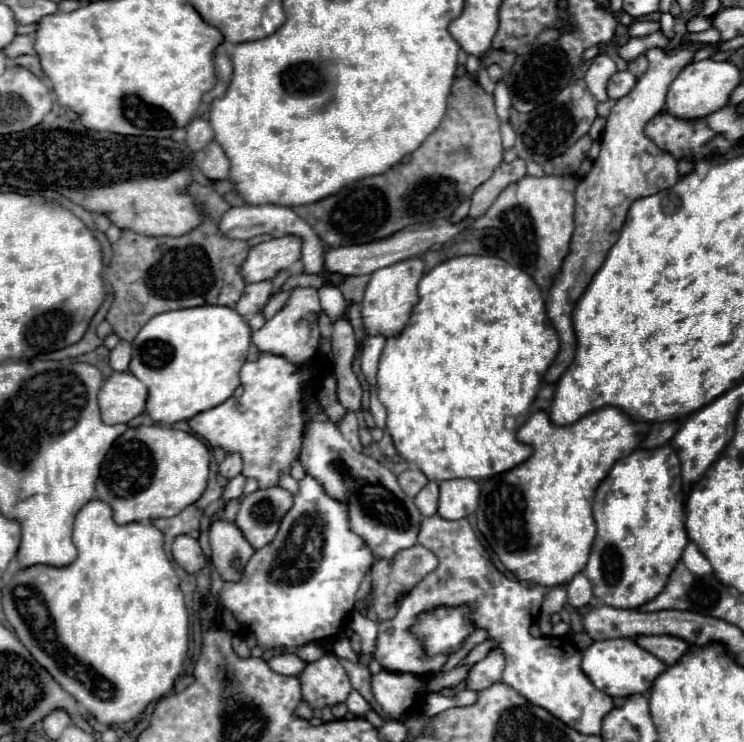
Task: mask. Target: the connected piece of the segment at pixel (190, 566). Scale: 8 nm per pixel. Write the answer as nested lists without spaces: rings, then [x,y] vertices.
[[[178,536],[174,540],[172,556],[190,574],[196,574],[206,566],[206,556],[204,556],[198,540],[194,540],[190,536]]]

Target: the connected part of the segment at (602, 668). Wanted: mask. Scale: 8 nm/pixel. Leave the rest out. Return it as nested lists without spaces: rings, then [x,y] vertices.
[[[614,638],[614,640],[598,640],[582,650],[582,672],[590,678],[590,682],[606,692],[612,698],[626,698],[630,694],[648,692],[652,680],[664,670],[664,664],[640,648],[632,638]]]

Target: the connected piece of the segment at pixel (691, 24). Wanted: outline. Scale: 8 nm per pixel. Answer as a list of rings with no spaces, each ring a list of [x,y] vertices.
[[[700,14],[690,16],[688,22],[686,22],[686,30],[688,30],[688,32],[702,32],[702,30],[708,30],[710,26],[712,26],[712,18],[700,16]]]

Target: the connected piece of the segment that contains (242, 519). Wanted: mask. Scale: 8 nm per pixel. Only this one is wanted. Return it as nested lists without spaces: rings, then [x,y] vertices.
[[[284,488],[256,490],[242,498],[236,526],[246,534],[254,550],[270,544],[278,532],[282,516],[292,508],[292,494]]]

